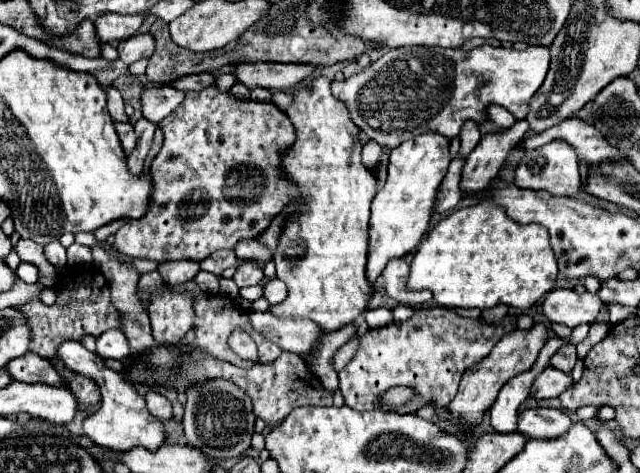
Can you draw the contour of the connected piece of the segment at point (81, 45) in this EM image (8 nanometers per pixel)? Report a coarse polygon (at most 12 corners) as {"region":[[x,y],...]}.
{"region":[[83,22],[71,38],[49,46],[101,58],[95,26]]}

